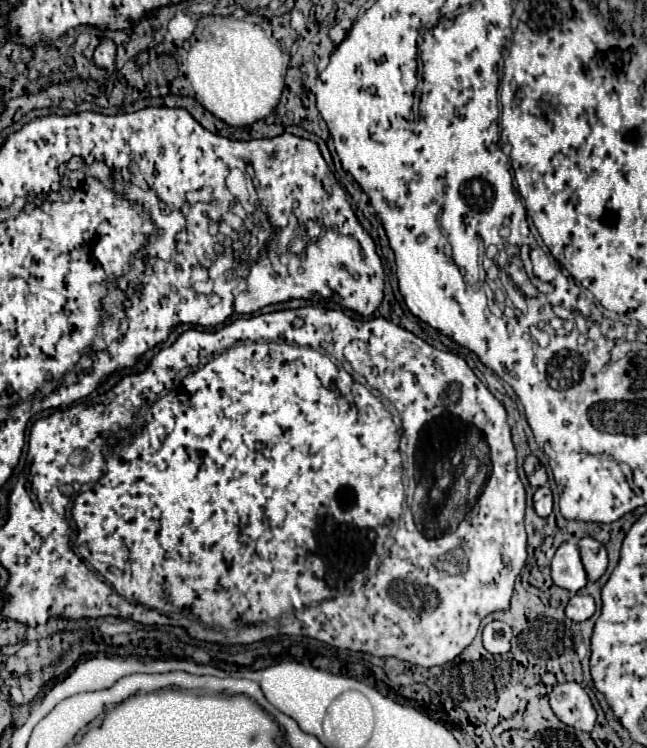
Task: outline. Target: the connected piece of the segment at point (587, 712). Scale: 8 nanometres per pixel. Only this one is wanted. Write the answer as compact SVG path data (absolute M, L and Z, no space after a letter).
M576 682L556 684L550 692L552 712L568 726L590 732L596 722L596 710L586 690Z

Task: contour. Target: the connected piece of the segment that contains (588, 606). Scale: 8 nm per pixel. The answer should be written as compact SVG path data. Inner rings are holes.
M576 594L574 598L570 598L566 606L566 616L574 622L582 622L582 620L588 620L594 614L594 610L596 606L590 594Z

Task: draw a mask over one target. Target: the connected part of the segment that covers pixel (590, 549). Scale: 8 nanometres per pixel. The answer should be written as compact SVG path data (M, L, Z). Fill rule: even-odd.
M584 536L578 542L578 550L580 550L580 558L582 558L582 564L584 564L588 582L596 582L606 572L606 566L608 566L606 548L600 542L596 542L594 538Z

